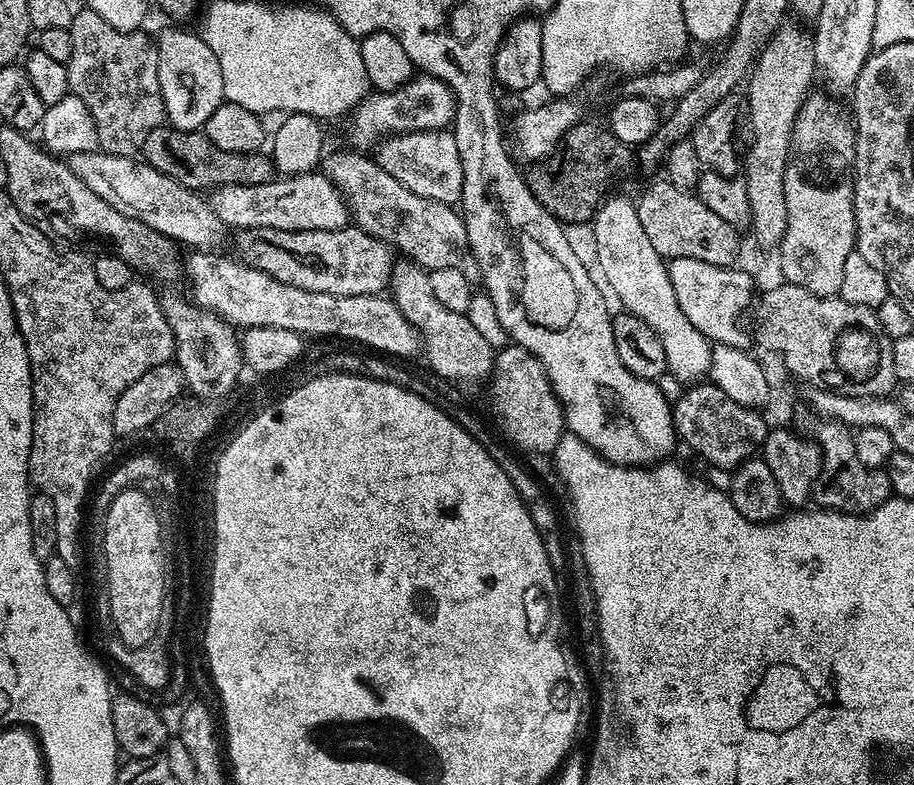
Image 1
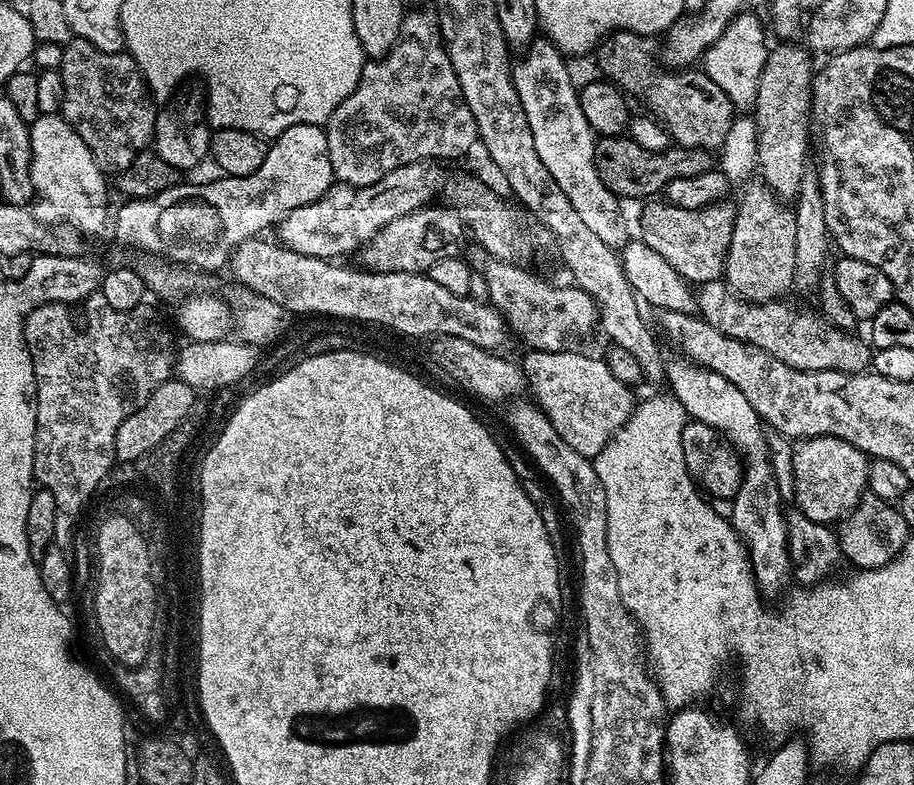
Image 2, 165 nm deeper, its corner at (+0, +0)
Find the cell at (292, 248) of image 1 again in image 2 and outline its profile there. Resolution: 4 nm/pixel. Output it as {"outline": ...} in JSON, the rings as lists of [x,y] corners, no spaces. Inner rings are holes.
{"outline":[[[425,206],[402,218],[394,218],[390,226],[382,226],[362,249],[365,269],[373,272],[419,272],[427,273],[434,262],[442,262],[447,256],[460,256],[460,247],[466,240],[464,220],[455,210],[447,206]]]}

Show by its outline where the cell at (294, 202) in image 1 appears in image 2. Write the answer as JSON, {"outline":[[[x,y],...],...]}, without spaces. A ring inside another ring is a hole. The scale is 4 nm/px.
{"outline":[[[419,160],[413,164],[402,166],[398,170],[390,170],[390,174],[386,174],[386,178],[382,178],[370,186],[355,188],[349,184],[333,183],[322,198],[318,198],[306,206],[298,206],[298,210],[290,210],[290,214],[284,216],[278,225],[279,243],[298,254],[310,254],[314,258],[322,258],[323,260],[344,258],[347,252],[359,253],[368,240],[374,234],[378,234],[378,230],[382,230],[382,226],[390,226],[390,222],[394,222],[394,218],[402,218],[402,214],[410,214],[414,210],[433,203],[432,195],[435,192],[437,195],[442,184],[440,172],[436,168],[439,167]]]}

